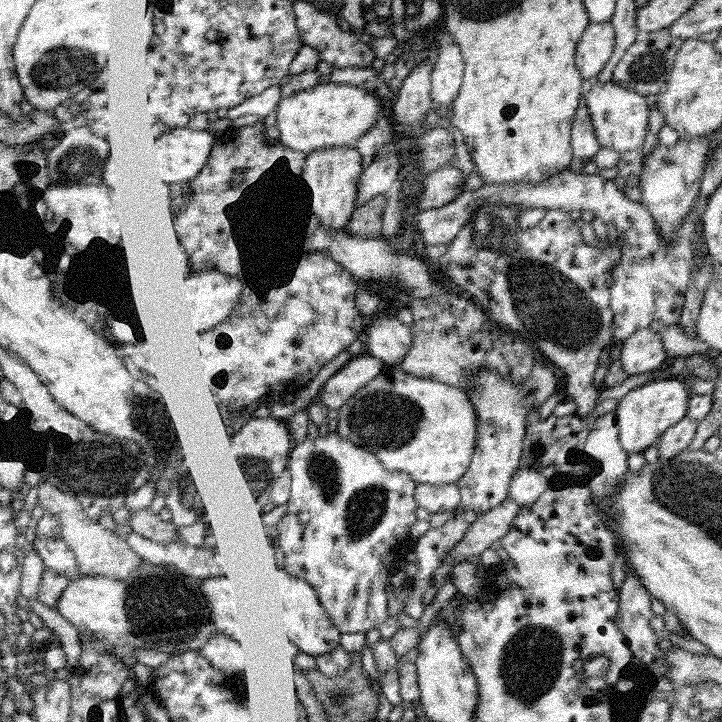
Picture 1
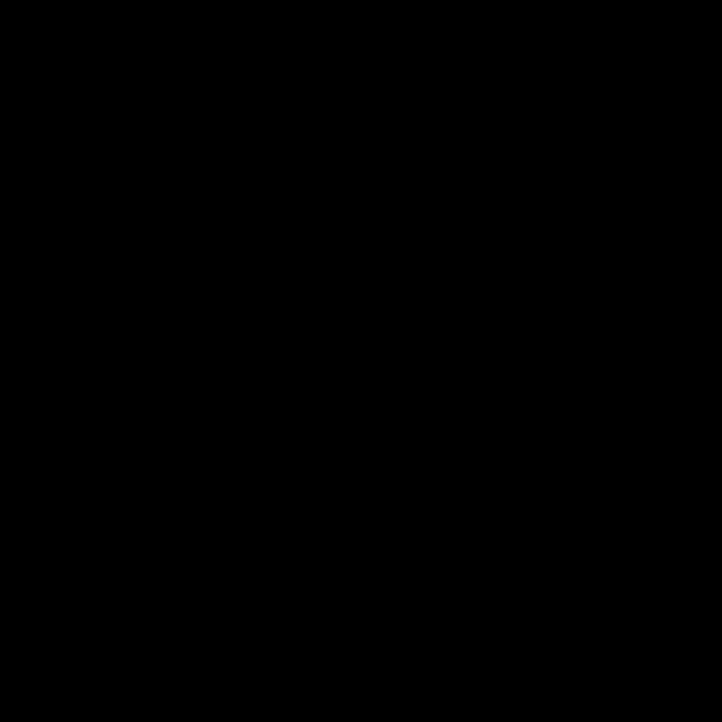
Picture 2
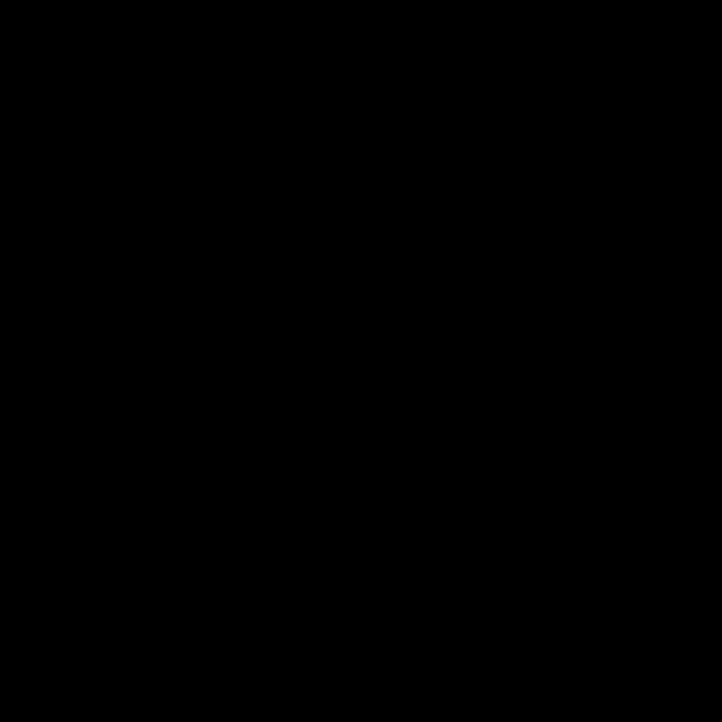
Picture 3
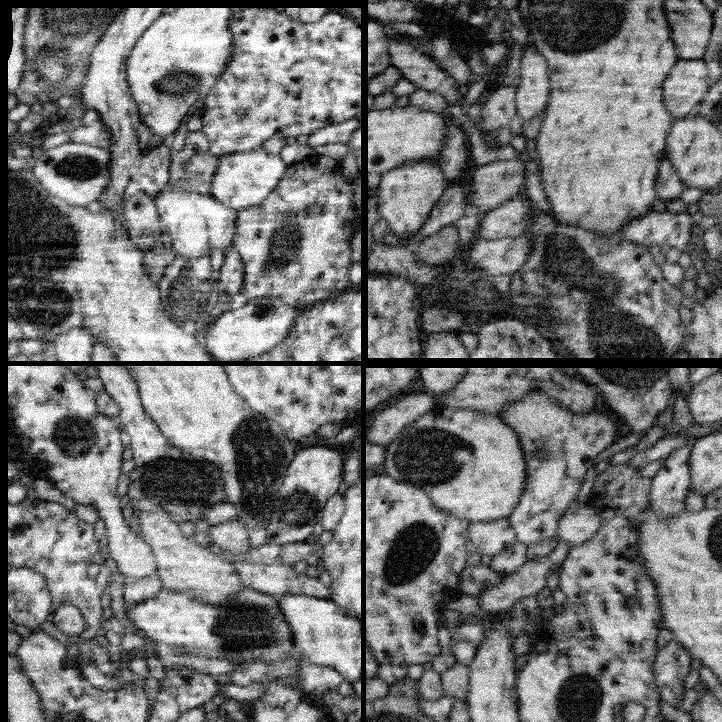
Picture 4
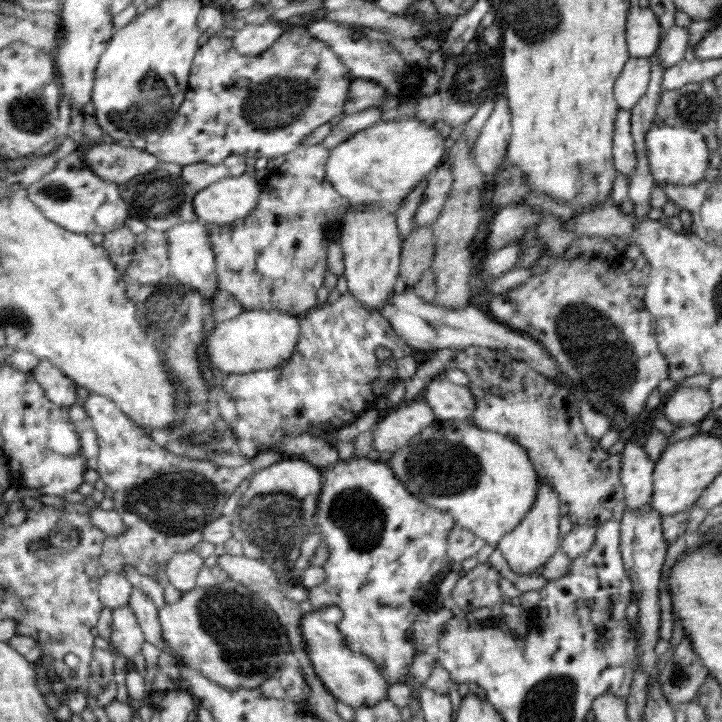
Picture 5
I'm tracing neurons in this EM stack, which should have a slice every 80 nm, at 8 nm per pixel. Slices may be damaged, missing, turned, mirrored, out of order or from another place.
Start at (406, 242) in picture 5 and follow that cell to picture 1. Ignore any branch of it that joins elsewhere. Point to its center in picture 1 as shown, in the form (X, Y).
(367, 222)

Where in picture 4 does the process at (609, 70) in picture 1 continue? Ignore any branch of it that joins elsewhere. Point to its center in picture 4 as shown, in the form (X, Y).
(721, 35)

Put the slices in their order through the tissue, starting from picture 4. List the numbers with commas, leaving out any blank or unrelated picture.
4, 1, 5

